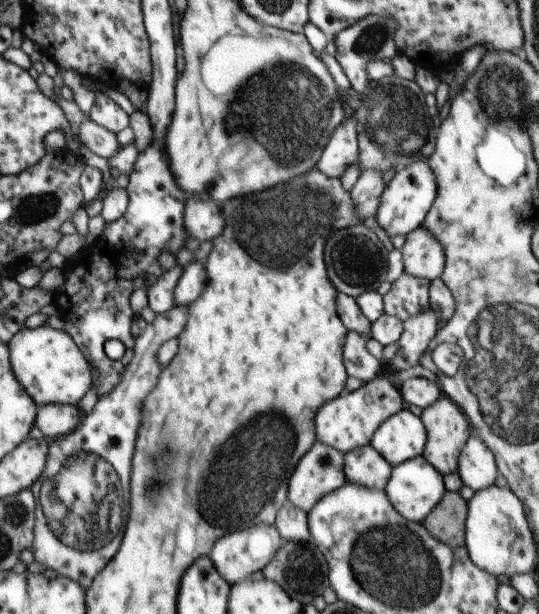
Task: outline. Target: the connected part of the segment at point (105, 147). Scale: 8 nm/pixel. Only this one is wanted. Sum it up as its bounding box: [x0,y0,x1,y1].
[77,118,121,159]

